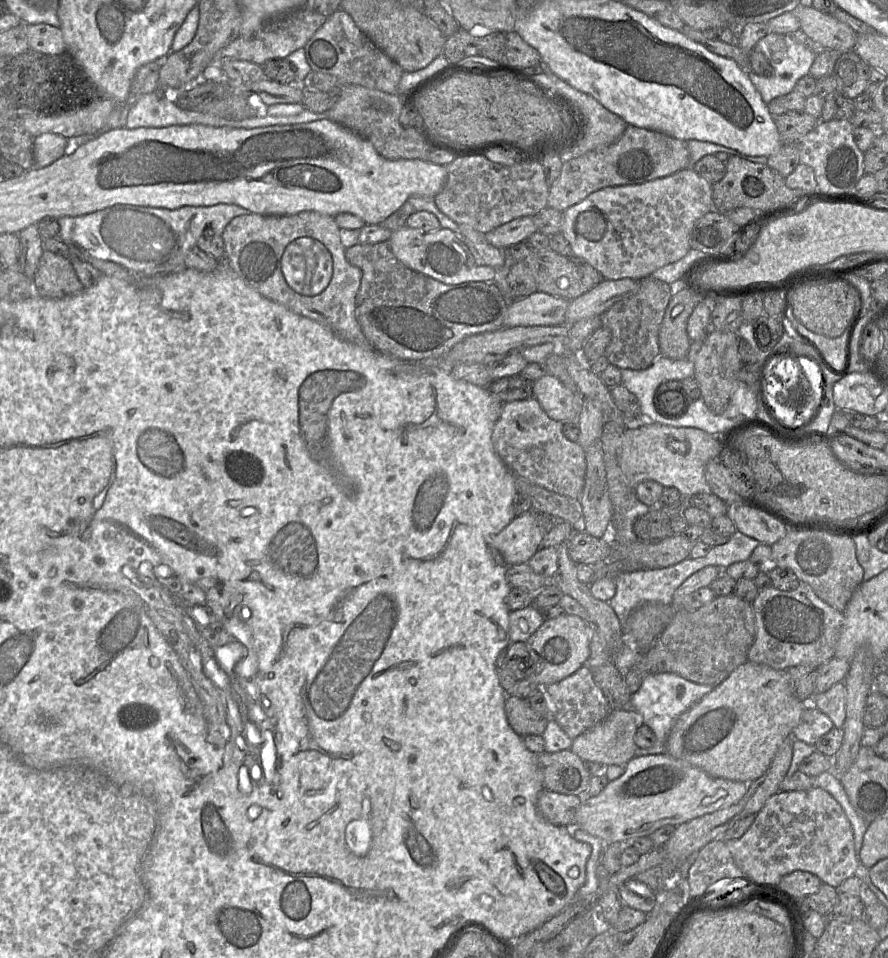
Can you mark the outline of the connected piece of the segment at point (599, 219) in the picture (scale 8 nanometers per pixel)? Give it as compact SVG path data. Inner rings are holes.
M692 168L681 169L669 176L658 178L652 181L644 182L634 185L621 185L606 187L591 193L581 202L567 208L563 212L563 225L561 233L571 246L572 252L575 256L583 258L597 271L599 271L603 279L617 280L621 278L631 278L635 280L641 280L649 277L652 273L673 262L676 262L683 258L690 248L690 235L696 221L710 211L717 211L714 209L712 198L712 184L698 175Z

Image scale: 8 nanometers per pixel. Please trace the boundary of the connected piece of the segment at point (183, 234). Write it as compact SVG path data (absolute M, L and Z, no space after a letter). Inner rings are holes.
M117 204L82 216L60 217L57 222L66 245L76 245L91 257L119 264L138 276L159 276L184 269L186 255L198 246L207 227L221 236L233 218L248 213L236 204L177 209Z

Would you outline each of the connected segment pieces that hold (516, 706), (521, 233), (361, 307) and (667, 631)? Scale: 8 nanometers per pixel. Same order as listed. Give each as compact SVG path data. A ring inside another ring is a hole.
M506 696L505 713L511 728L521 737L542 735L548 720L531 707L526 698Z
M524 216L491 230L485 234L485 237L492 246L506 250L517 243L526 241L536 231L534 217Z
M388 241L379 242L375 244L361 244L357 243L345 250L347 261L361 270L361 283L356 295L355 307L356 307L356 318L360 324L360 327L368 339L373 348L388 356L404 360L404 361L420 361L427 358L440 357L446 354L456 344L464 340L465 338L485 332L491 332L498 330L503 327L504 316L508 307L506 299L500 293L497 285L490 281L479 281L479 282L466 282L456 285L448 285L439 282L431 277L416 272L403 263L401 263L393 254L390 249Z
M735 592L716 596L694 612L676 608L670 623L626 674L628 691L636 693L646 676L662 672L675 673L691 682L715 687L748 661L748 650L755 634L752 605L740 599Z

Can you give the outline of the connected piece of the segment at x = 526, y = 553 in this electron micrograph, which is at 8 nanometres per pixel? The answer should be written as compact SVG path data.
M533 510L515 516L505 528L494 537L493 545L510 566L527 563L540 548L541 529Z

